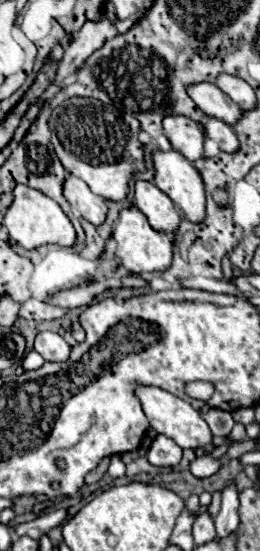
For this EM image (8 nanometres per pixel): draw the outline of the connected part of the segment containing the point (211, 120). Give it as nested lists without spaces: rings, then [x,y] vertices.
[[[206,117],[204,119],[204,133],[212,141],[216,141],[222,151],[232,153],[238,147],[238,139],[236,139],[236,133],[232,131],[232,127],[228,123],[216,119],[216,117]]]

